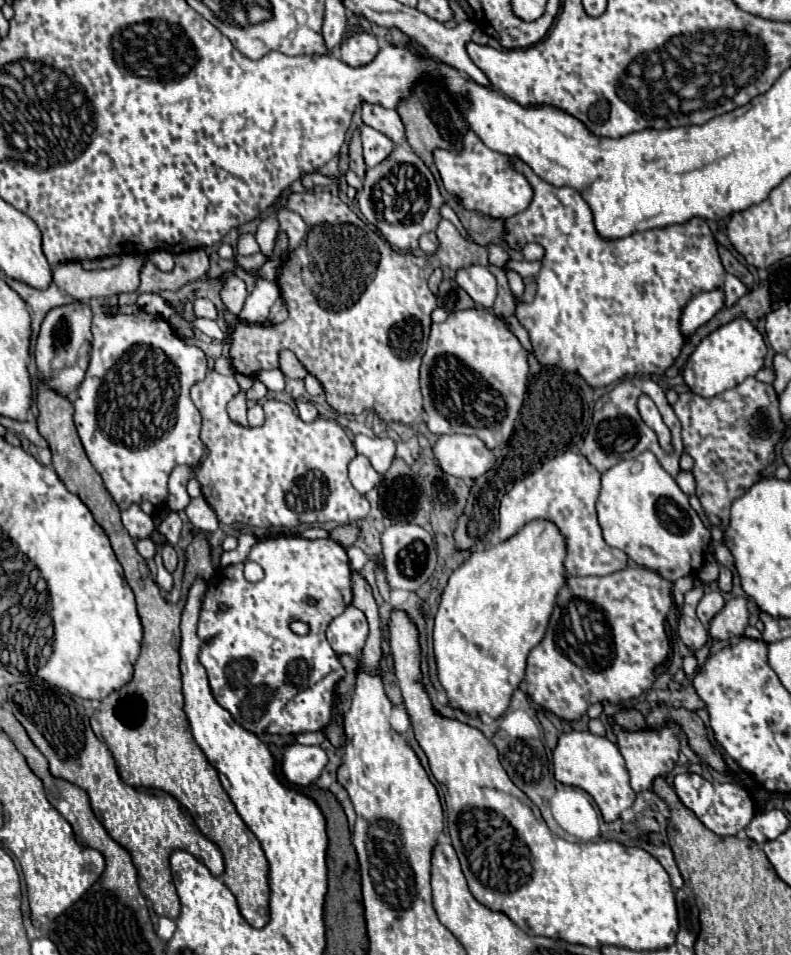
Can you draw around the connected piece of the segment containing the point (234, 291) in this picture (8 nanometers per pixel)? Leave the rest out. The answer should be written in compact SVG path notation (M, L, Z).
M236 275L230 277L228 283L222 289L222 301L226 303L228 311L234 313L234 315L238 315L240 309L242 309L242 305L244 305L244 301L246 301L246 297L248 297L246 283L240 277L236 277Z

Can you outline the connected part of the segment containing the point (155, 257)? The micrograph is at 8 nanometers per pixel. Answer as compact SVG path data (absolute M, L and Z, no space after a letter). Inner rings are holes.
M154 251L154 253L150 253L150 261L152 261L160 271L172 271L172 267L174 267L172 253L166 253L166 251Z

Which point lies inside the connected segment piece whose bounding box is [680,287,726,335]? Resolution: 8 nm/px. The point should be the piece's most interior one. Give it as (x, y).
(704, 306)

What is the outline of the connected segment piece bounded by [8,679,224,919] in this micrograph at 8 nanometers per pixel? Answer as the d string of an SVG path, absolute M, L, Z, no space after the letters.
M30 679L26 683L12 683L8 687L8 703L14 705L12 713L22 723L32 743L48 759L50 773L56 779L70 781L84 789L90 797L90 805L98 821L104 825L110 837L132 855L138 877L142 879L138 881L140 891L146 899L152 901L158 917L176 919L180 915L180 900L179 897L174 899L168 865L172 851L182 849L192 853L214 877L224 873L224 859L220 849L206 841L200 831L196 831L196 823L190 815L186 815L184 807L172 795L164 791L158 791L158 795L150 791L136 791L120 779L110 749L94 735L78 697L64 689L52 687L42 679Z

